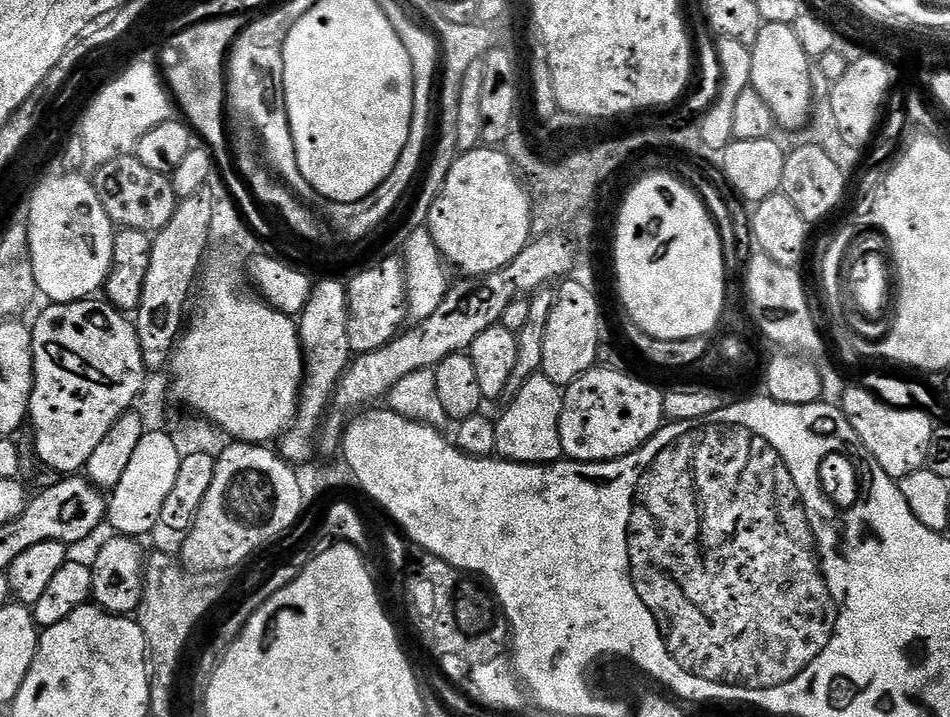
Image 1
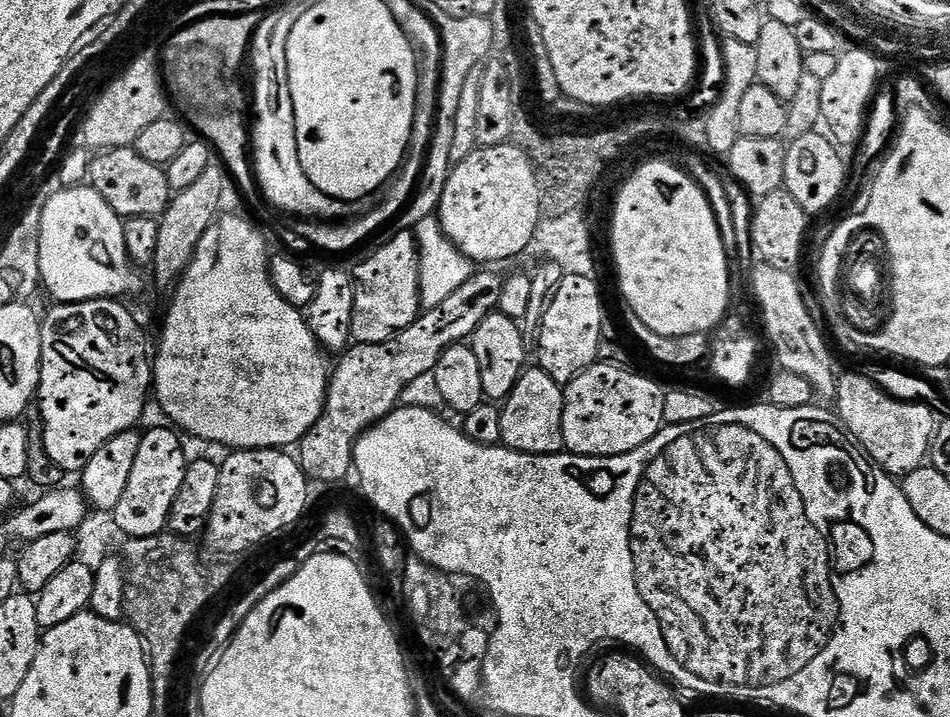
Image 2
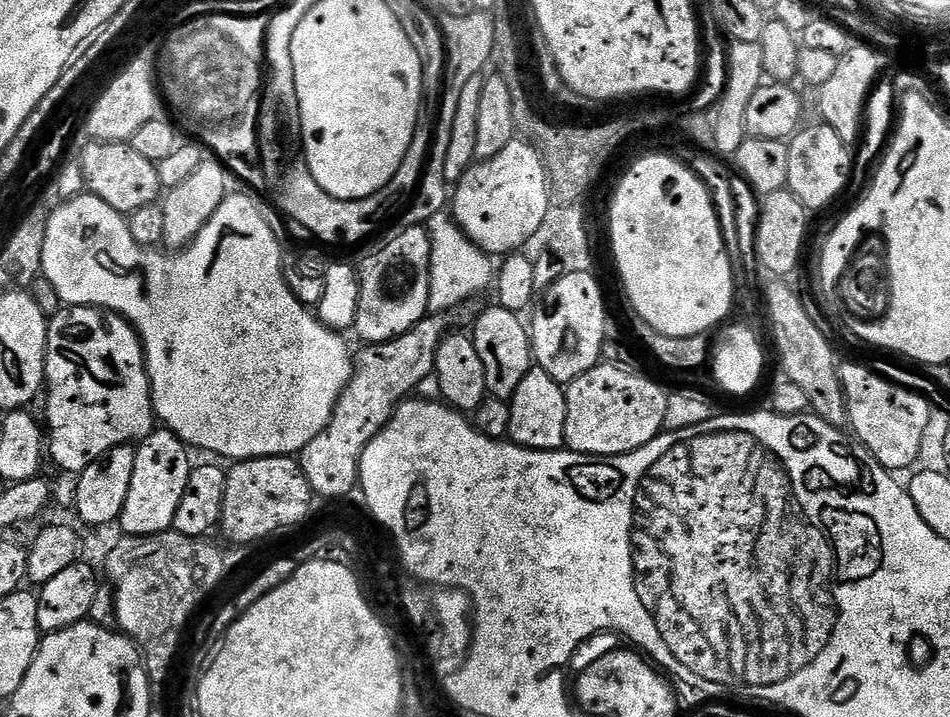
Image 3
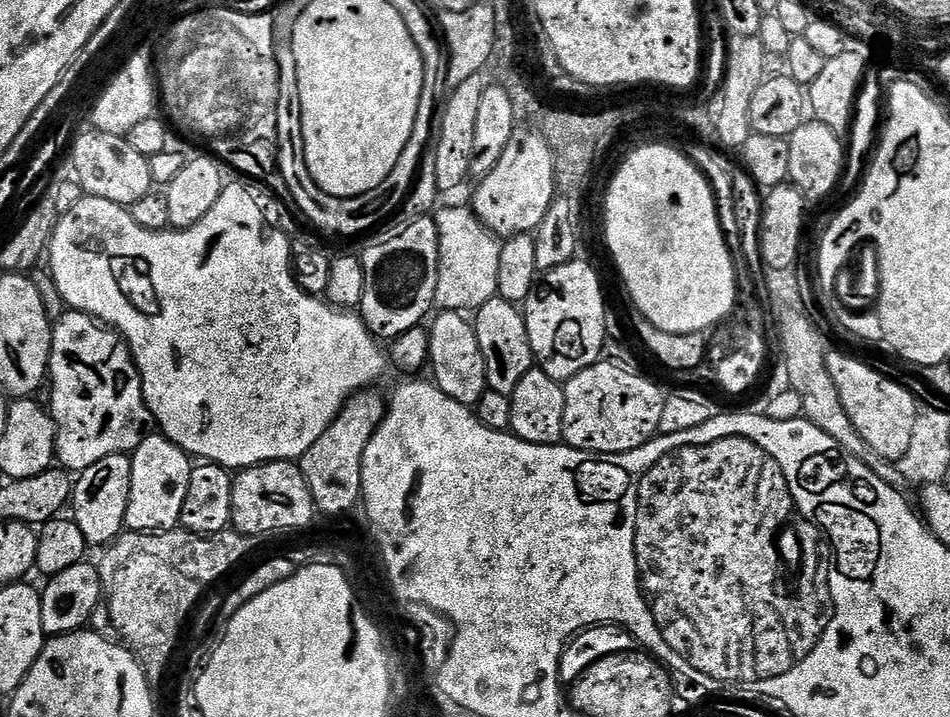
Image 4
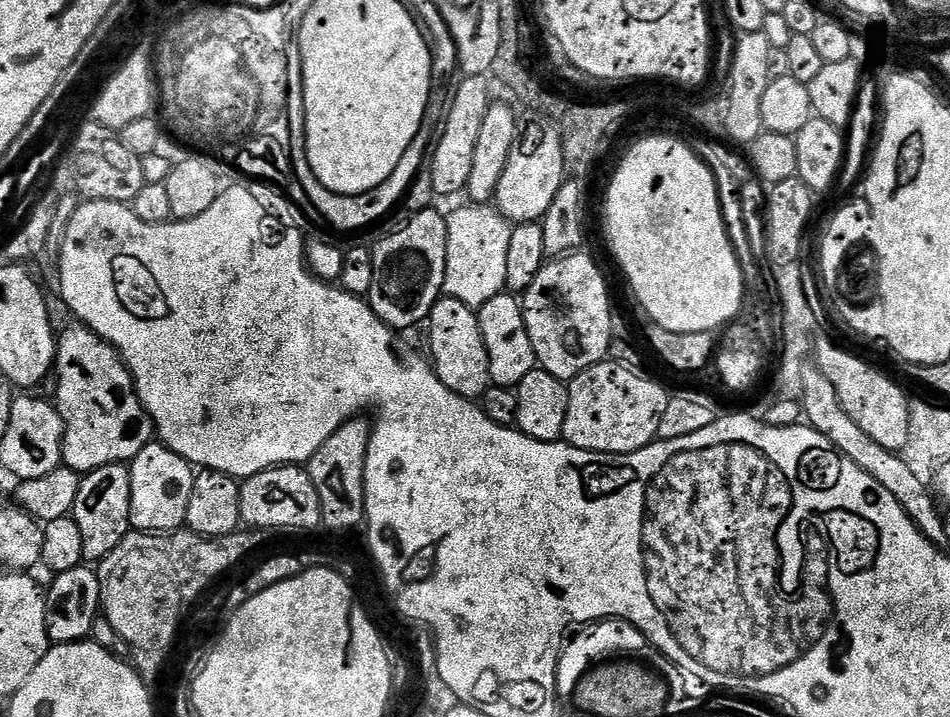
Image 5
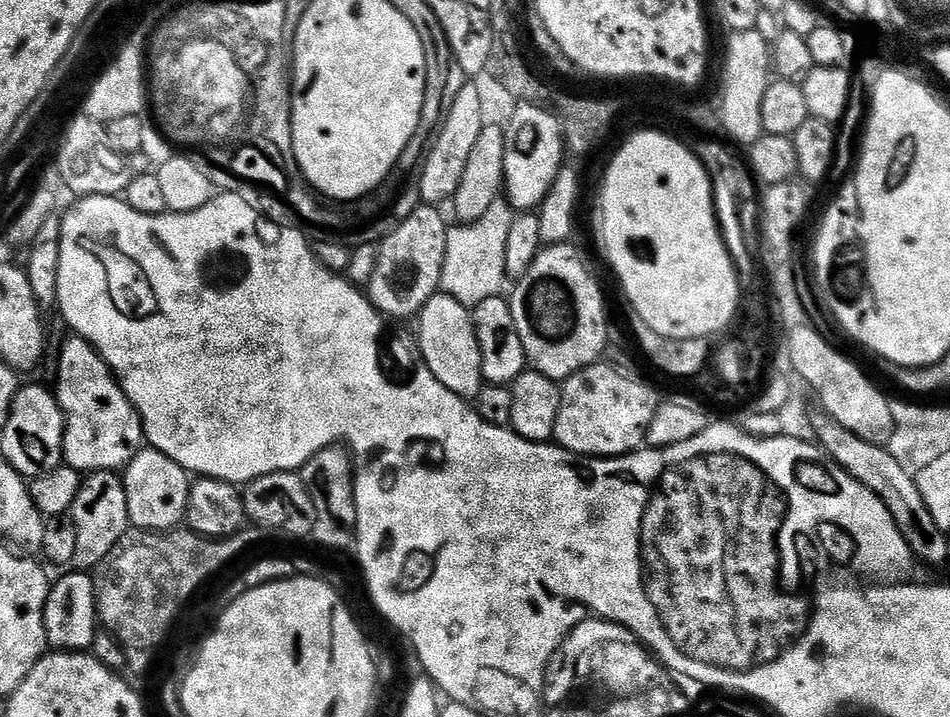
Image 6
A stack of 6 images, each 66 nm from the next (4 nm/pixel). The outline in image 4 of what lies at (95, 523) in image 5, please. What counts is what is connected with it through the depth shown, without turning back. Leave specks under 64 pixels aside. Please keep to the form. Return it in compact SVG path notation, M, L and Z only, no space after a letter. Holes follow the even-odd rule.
M110 454L110 458L101 458L94 462L85 472L75 477L70 501L70 516L76 521L78 530L86 538L89 546L108 546L116 537L125 531L124 519L126 518L126 506L130 502L130 474L132 473L132 457L128 454Z

